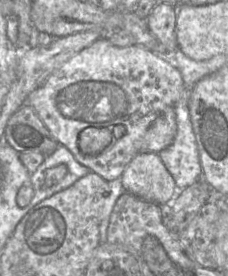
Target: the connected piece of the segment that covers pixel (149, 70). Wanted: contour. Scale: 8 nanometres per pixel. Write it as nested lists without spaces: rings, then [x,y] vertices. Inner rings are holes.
[[[101,38],[56,69],[40,87],[28,95],[26,103],[34,110],[58,144],[69,149],[81,165],[106,181],[113,181],[121,177],[127,165],[138,154],[144,135],[152,123],[174,106],[182,90],[182,76],[169,60],[138,45],[117,47],[107,38]],[[116,125],[121,125],[125,129],[120,138],[112,140],[97,155],[88,156],[81,153],[78,137],[82,130],[89,127],[111,130]]]

